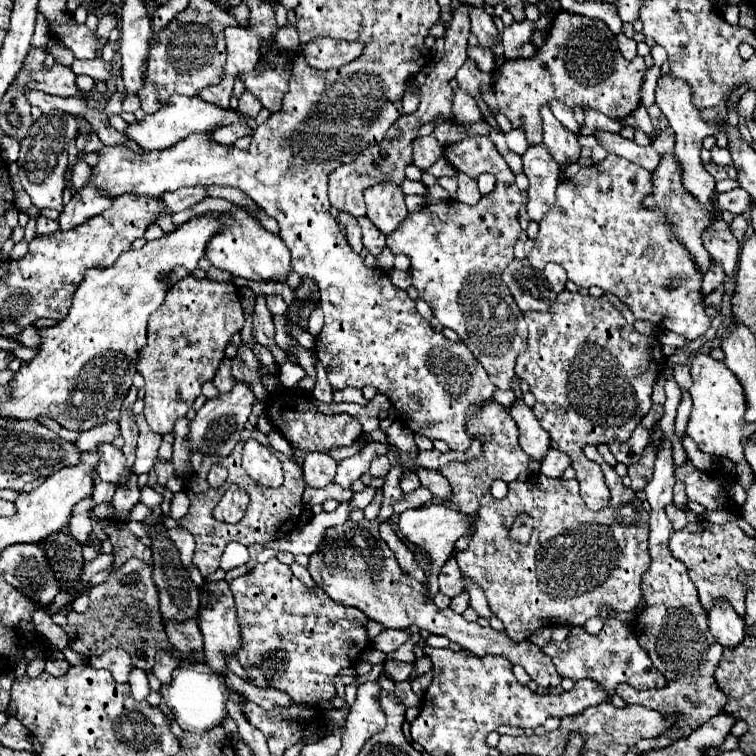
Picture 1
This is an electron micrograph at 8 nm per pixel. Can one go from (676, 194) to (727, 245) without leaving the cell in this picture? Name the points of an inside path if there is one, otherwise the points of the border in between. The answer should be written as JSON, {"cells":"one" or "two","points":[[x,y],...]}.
{"cells":"two","points":[[711,259],[711,256],[704,248],[701,235],[712,222],[719,219]]}

